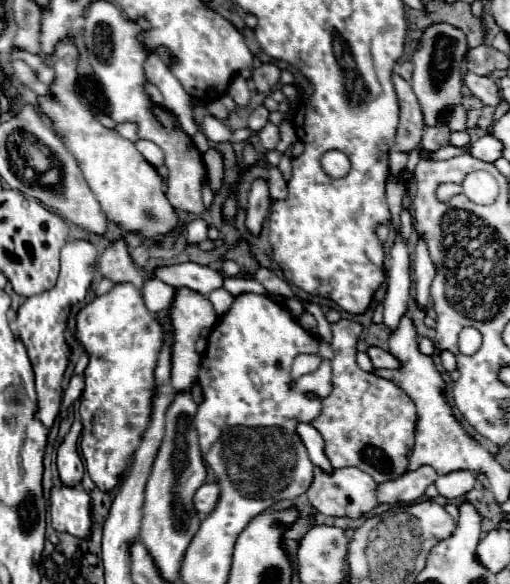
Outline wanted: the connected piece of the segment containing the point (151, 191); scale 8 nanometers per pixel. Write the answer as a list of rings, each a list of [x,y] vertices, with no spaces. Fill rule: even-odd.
[[[69,36],[63,40],[63,44],[59,44],[59,48],[55,48],[55,60],[51,64],[55,70],[55,80],[49,84],[49,94],[37,96],[39,114],[51,120],[55,134],[75,156],[91,192],[101,204],[103,214],[115,222],[121,232],[139,234],[151,242],[163,242],[165,236],[169,236],[179,224],[177,210],[169,204],[163,190],[163,178],[159,176],[157,168],[143,158],[131,140],[123,138],[115,130],[105,128],[75,94],[77,62],[79,50]]]

